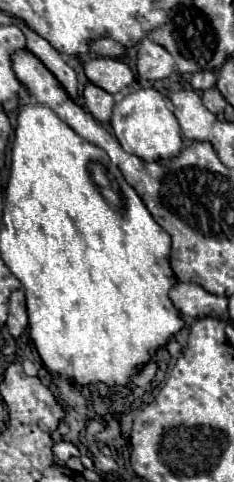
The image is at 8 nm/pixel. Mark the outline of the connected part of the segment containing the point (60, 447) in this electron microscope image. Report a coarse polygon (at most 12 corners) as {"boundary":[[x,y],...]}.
{"boundary":[[56,442],[53,455],[60,460],[80,456],[70,442]]}

